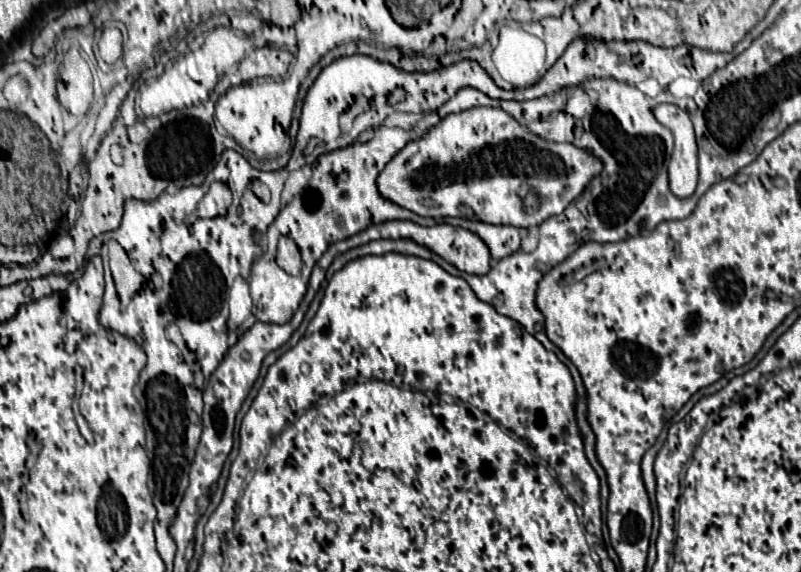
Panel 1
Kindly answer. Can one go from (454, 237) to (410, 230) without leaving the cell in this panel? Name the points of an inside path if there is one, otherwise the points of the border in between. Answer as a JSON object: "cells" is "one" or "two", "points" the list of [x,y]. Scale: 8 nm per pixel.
{"cells":"one","points":[[432,240]]}

